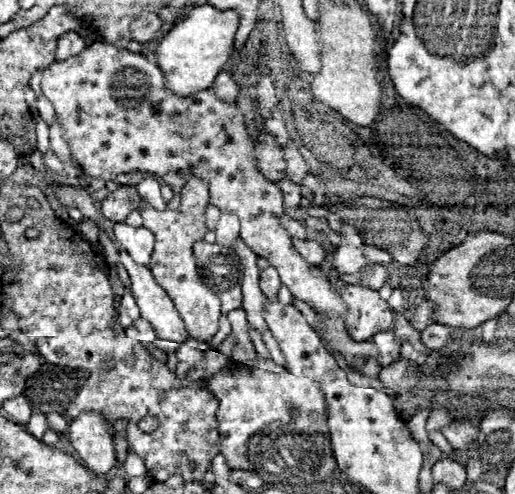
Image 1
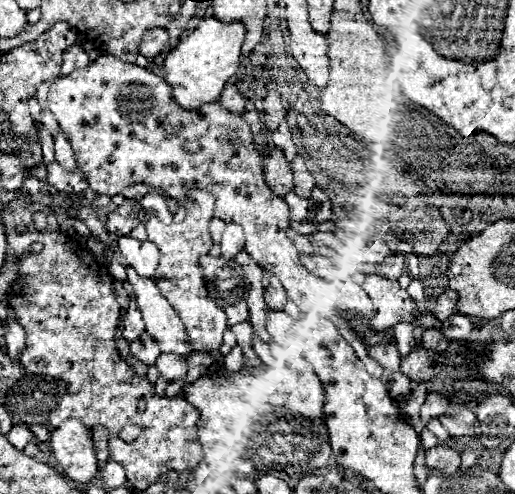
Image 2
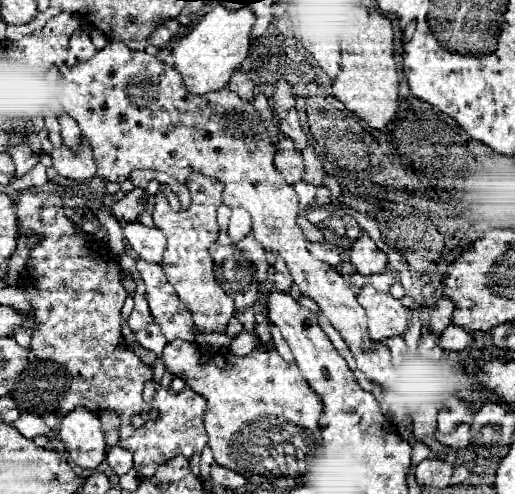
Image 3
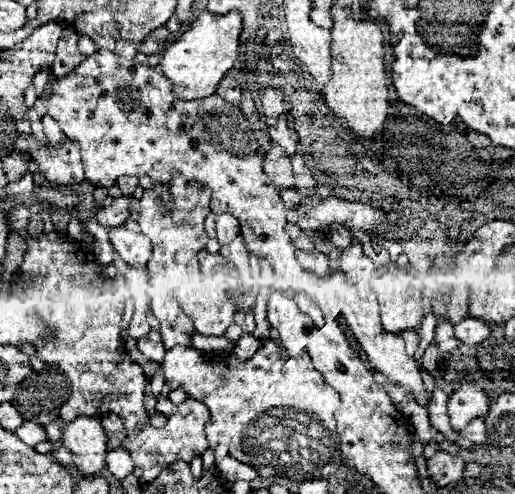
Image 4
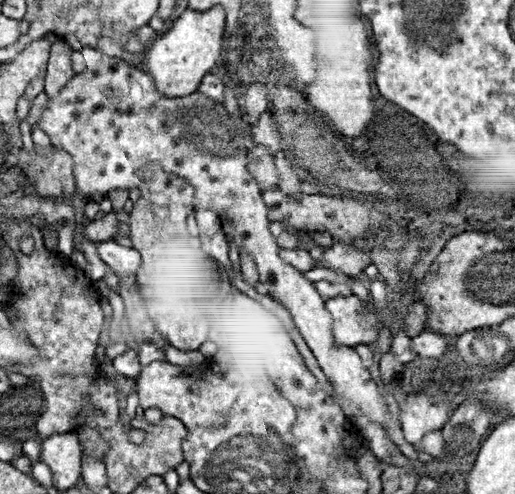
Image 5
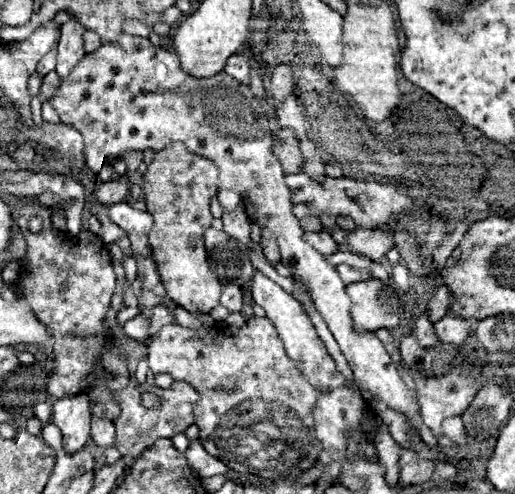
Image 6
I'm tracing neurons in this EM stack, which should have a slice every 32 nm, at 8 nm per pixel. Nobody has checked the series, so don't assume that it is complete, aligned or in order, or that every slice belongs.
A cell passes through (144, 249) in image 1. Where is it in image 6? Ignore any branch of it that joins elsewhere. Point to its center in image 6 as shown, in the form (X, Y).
(130, 221)

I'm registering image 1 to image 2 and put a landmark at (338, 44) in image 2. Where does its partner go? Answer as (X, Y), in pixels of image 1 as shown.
(333, 30)

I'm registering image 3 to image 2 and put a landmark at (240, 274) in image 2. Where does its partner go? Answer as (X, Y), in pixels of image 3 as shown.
(247, 262)

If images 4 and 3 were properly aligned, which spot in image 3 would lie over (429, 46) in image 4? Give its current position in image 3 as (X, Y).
(442, 39)

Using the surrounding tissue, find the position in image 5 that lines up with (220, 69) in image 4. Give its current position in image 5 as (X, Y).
(201, 68)

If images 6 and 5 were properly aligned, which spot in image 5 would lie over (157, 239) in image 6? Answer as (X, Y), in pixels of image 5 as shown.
(144, 276)

